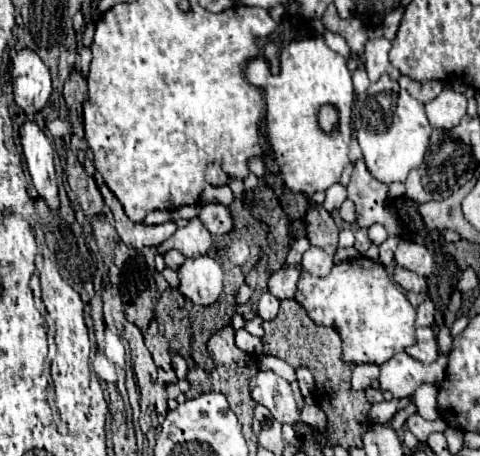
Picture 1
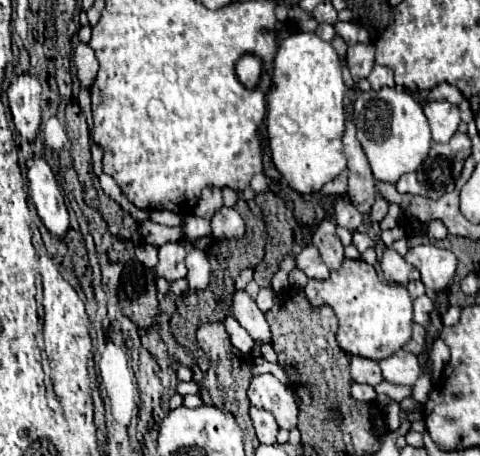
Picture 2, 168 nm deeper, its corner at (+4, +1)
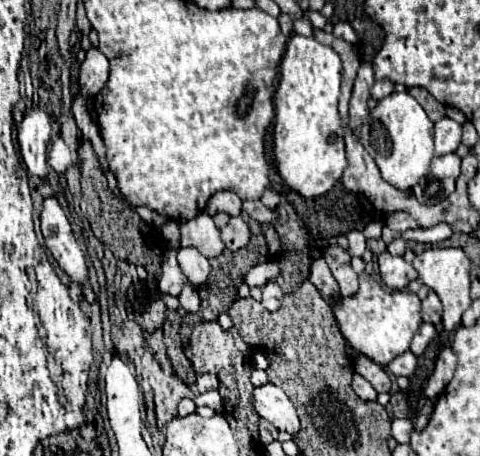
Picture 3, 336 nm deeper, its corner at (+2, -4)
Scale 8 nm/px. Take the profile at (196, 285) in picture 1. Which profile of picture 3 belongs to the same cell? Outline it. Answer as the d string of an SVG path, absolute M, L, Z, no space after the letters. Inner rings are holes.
M180 248L178 250L178 264L180 264L184 276L194 286L204 284L210 274L210 262L196 248Z

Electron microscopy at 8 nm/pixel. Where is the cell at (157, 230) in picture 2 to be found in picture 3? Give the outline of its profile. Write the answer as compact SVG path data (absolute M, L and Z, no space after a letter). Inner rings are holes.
M200 212L196 218L180 224L180 248L196 248L206 258L220 256L226 248L220 240L220 230L216 228L210 214Z

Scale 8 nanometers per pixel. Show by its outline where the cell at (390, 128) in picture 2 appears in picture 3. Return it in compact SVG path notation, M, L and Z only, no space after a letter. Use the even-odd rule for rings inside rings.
M392 92L370 110L370 116L362 124L360 140L378 164L382 178L394 188L410 190L420 182L420 178L428 176L430 160L434 158L432 128L434 124L426 116L424 108L408 96L408 92Z

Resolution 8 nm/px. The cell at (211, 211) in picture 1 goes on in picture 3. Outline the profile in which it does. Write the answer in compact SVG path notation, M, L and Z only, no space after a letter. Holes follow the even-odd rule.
M236 216L236 218L230 218L230 222L220 230L220 236L226 248L236 252L248 244L250 230L248 230L248 224L240 216Z

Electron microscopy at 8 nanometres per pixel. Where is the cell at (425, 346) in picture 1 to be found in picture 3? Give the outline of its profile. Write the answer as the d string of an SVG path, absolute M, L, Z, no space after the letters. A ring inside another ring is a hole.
M422 324L420 330L414 334L414 340L412 340L410 352L416 354L416 356L420 356L420 354L426 350L428 342L434 338L434 334L436 334L436 326L434 326L434 324Z

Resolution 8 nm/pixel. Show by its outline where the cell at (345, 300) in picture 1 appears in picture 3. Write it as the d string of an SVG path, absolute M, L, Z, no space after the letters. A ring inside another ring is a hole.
M362 272L358 280L360 288L352 298L336 294L330 298L330 304L334 306L336 302L340 302L340 306L334 310L334 316L346 342L356 352L368 356L380 366L386 366L410 348L412 336L422 324L420 298L408 290L388 290L382 284L378 284L368 272Z

